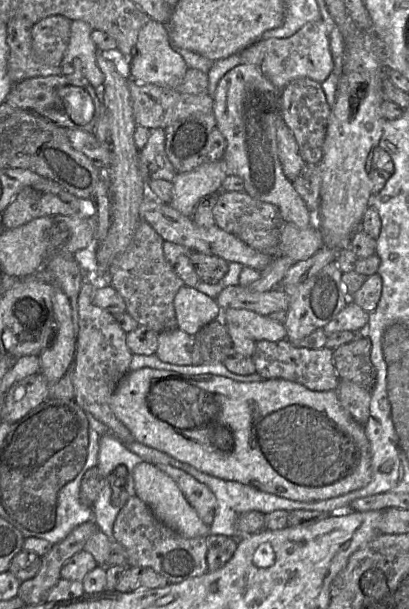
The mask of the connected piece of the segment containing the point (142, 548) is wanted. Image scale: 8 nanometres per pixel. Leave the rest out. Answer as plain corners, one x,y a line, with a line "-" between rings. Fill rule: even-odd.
132,496
120,509
114,525
113,537
127,552
128,566
147,567
165,577
170,583
200,576
208,571
207,537
185,538
162,523
137,496

